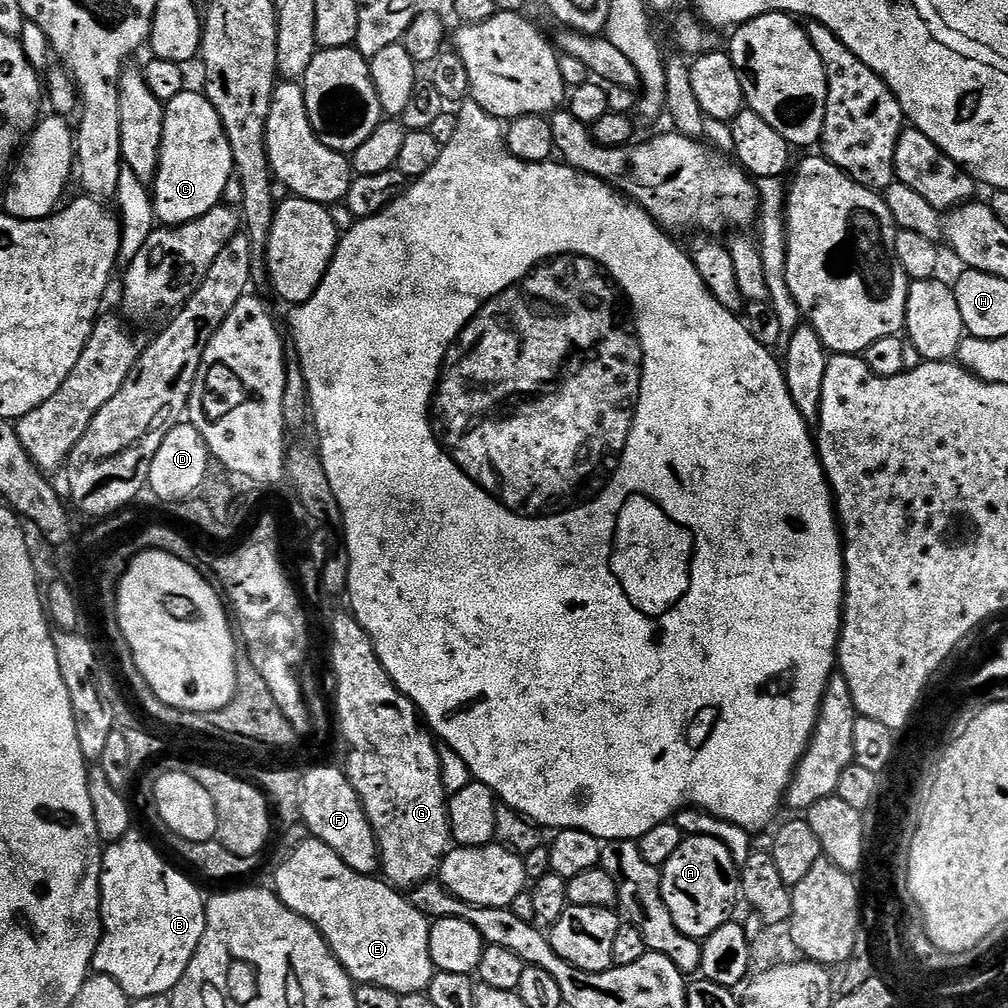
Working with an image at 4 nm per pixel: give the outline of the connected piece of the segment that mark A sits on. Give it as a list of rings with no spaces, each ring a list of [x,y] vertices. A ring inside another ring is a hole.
[[[685,835],[682,846],[674,850],[673,857],[663,865],[660,875],[663,901],[682,934],[703,940],[718,927],[733,921],[741,893],[739,869],[731,850],[718,837]]]

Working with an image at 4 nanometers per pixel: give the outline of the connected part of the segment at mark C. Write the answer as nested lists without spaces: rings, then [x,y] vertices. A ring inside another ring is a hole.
[[[183,92],[164,106],[162,126],[162,146],[156,179],[151,185],[152,206],[156,209],[156,219],[164,226],[179,226],[202,218],[211,208],[223,201],[226,182],[234,175],[230,142],[224,133],[218,110],[208,101],[203,92]]]

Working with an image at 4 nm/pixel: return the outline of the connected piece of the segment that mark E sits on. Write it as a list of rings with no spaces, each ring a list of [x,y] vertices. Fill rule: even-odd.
[[[305,838],[276,872],[274,891],[290,910],[302,914],[320,931],[331,946],[336,960],[357,985],[377,984],[400,997],[424,992],[434,975],[430,958],[430,920],[412,904],[403,891],[375,875],[356,873],[323,841]]]

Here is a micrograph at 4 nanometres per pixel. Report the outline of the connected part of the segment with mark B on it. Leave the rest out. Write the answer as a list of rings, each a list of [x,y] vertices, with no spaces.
[[[129,834],[123,840],[107,845],[103,849],[102,859],[100,861],[100,944],[94,949],[92,954],[92,972],[114,978],[122,990],[132,1000],[141,1000],[150,998],[154,994],[169,995],[176,983],[186,974],[186,966],[190,966],[190,958],[194,958],[194,950],[198,950],[198,942],[202,942],[202,934],[206,930],[206,896],[196,889],[196,884],[188,876],[183,876],[172,864],[164,861],[164,856],[148,840],[143,840],[137,834]]]

